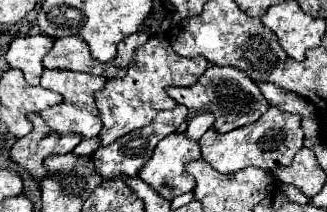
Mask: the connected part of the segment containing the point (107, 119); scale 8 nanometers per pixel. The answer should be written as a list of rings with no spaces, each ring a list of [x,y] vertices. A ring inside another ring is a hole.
[[[150,35],[148,43],[134,53],[134,59],[128,67],[128,75],[122,79],[108,79],[104,89],[96,91],[96,107],[102,119],[102,131],[98,135],[100,145],[110,145],[122,135],[146,127],[158,111],[174,109],[176,101],[168,97],[166,87],[190,87],[198,77],[208,69],[208,61],[202,57],[180,57],[172,51],[170,39],[166,35]]]

